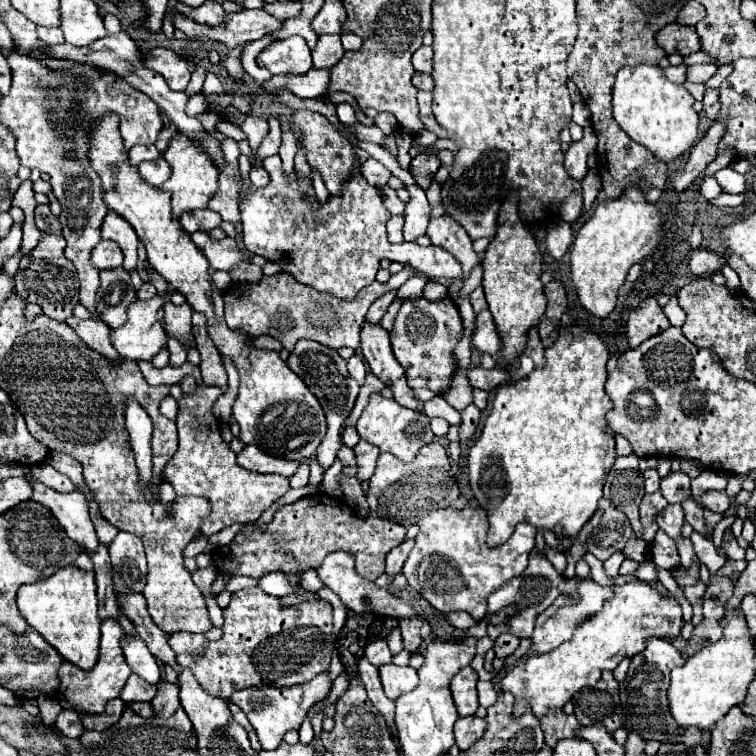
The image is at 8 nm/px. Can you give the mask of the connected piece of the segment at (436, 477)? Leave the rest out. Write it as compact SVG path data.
M437 440L425 444L413 462L401 462L391 454L379 454L377 468L369 480L369 492L367 492L367 502L371 506L371 512L385 520L393 520L401 526L417 524L429 512L445 508L457 498L459 498L459 488L451 470L451 460L447 456L447 450Z

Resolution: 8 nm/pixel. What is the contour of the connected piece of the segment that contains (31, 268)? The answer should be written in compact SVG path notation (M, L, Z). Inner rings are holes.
M43 234L37 248L21 258L19 270L15 274L15 292L23 296L25 302L39 304L43 314L55 320L65 320L73 316L73 308L79 302L79 282L73 264L63 256L65 238L55 234Z

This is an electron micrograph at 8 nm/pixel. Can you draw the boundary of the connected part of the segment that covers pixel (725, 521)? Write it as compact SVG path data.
M727 516L723 518L716 526L714 529L714 534L713 534L713 542L716 548L722 549L722 543L723 543L723 535L724 531L729 528L732 523L734 522L734 519L732 519L732 516Z

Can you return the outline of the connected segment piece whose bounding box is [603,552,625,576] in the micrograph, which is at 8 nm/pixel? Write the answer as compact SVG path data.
M621 552L613 554L609 560L605 560L605 562L603 562L605 572L607 572L609 576L617 576L617 574L619 574L619 566L621 566L621 562L623 562L623 560L625 560L625 558L623 558L623 554L621 554Z

